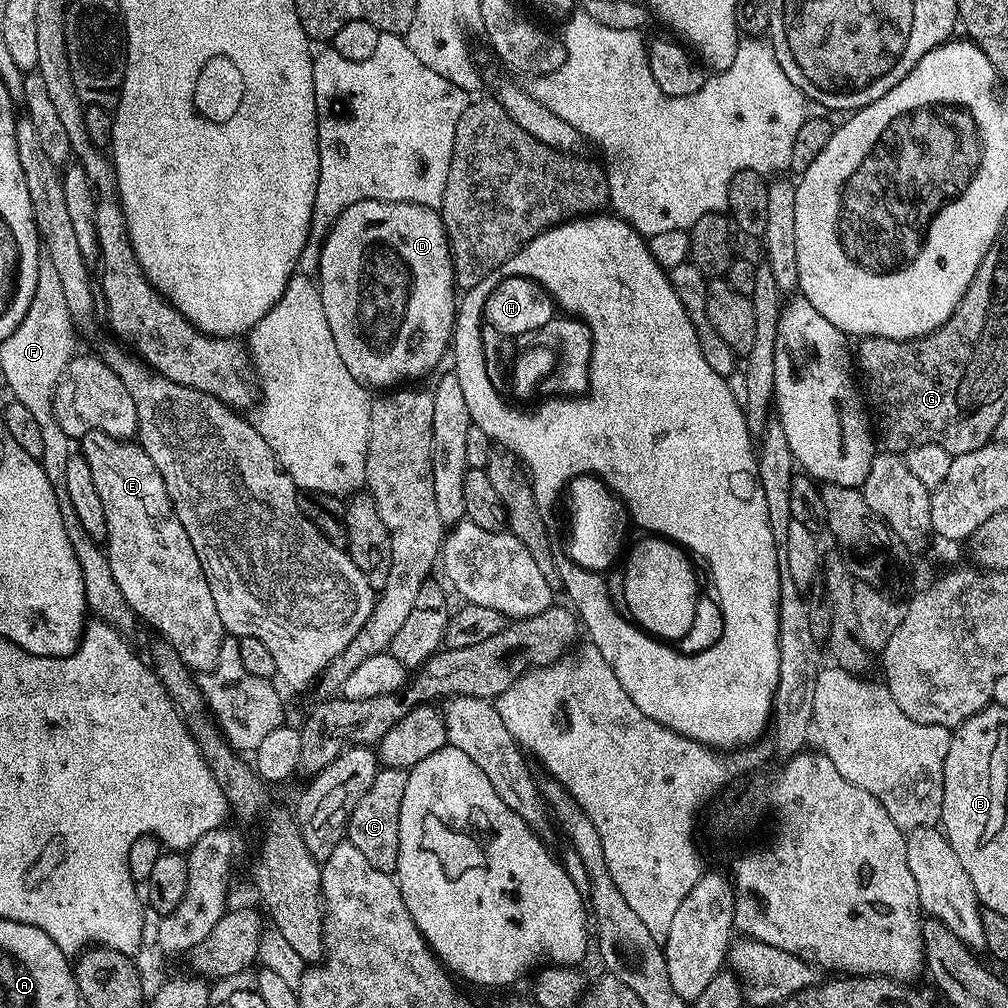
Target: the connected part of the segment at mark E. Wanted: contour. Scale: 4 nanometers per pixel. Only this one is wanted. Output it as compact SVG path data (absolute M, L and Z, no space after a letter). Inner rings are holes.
M88 432L79 441L79 451L90 462L90 474L94 474L94 486L102 494L102 506L106 510L108 539L106 551L110 570L114 570L114 582L122 590L122 598L132 611L157 628L159 635L182 658L187 668L196 674L207 674L220 660L220 651L226 635L222 618L218 618L218 606L214 606L214 594L210 594L210 582L202 570L202 562L186 534L182 522L168 497L158 466L146 454L139 443L120 440L106 432Z

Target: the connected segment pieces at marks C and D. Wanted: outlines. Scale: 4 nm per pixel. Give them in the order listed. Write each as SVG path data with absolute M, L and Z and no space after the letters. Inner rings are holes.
M381 767L376 773L370 790L355 797L348 814L346 838L366 857L366 862L374 870L395 873L398 866L398 846L400 845L400 815L402 814L402 794L406 794L408 772L403 768Z
M363 200L342 210L324 237L318 283L334 346L346 362L346 370L369 389L388 390L403 385L403 380L416 380L434 371L444 351L449 351L458 311L458 285L450 232L437 209L410 202Z

